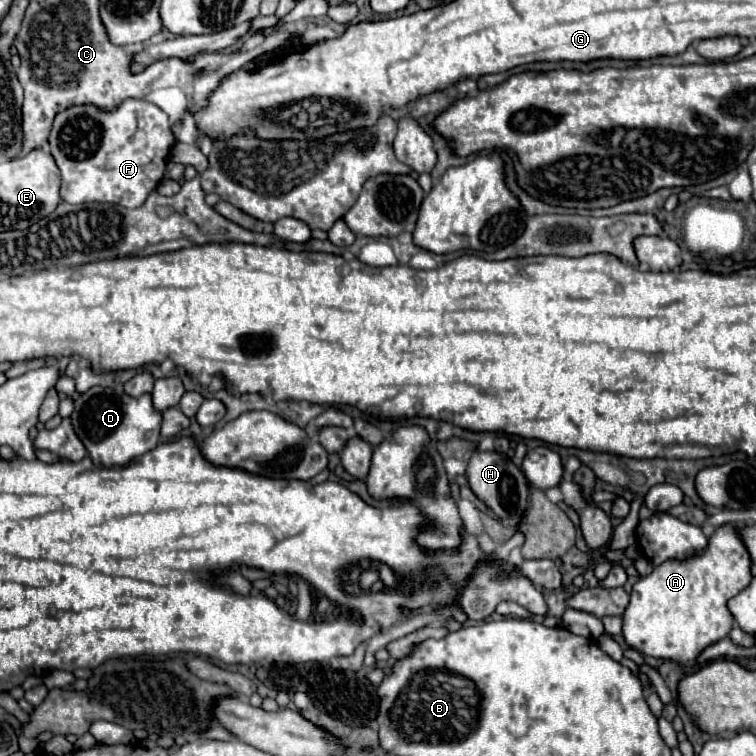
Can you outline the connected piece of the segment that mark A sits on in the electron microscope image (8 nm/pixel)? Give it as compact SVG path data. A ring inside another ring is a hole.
M719 526L701 554L685 560L665 560L649 576L635 582L631 602L623 612L625 642L645 656L691 662L699 652L729 634L733 616L725 604L751 582L751 558L737 526Z

